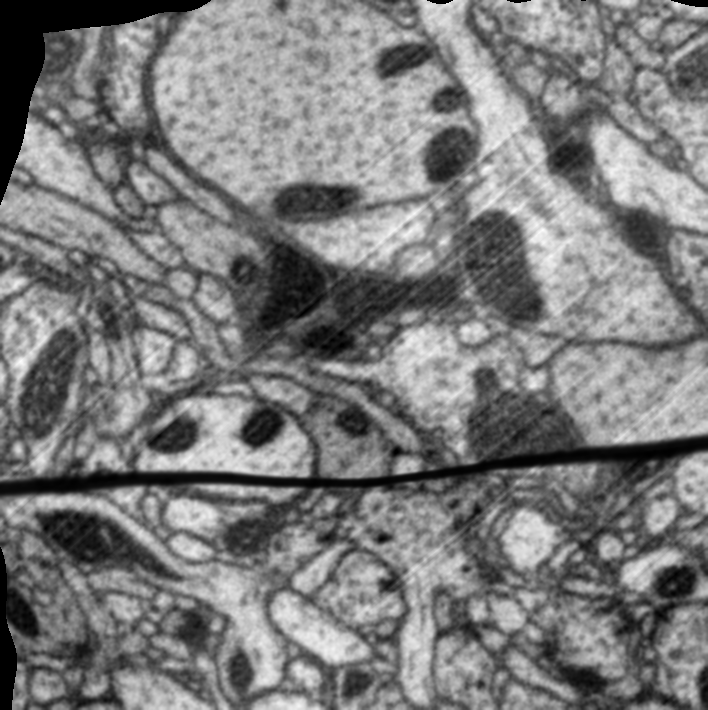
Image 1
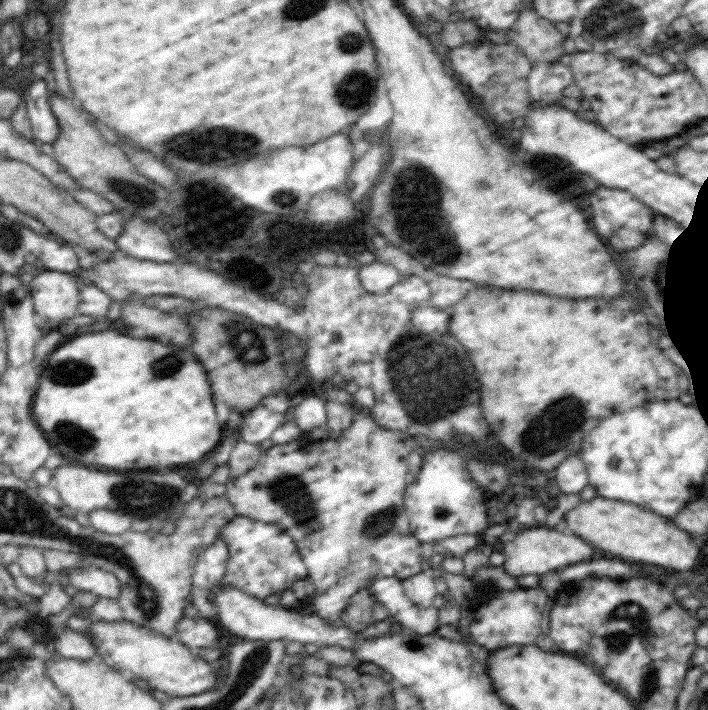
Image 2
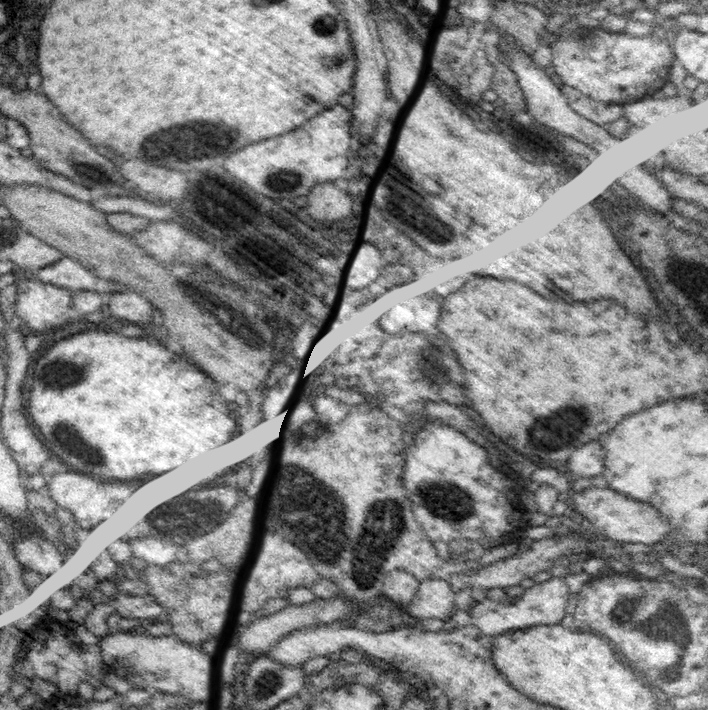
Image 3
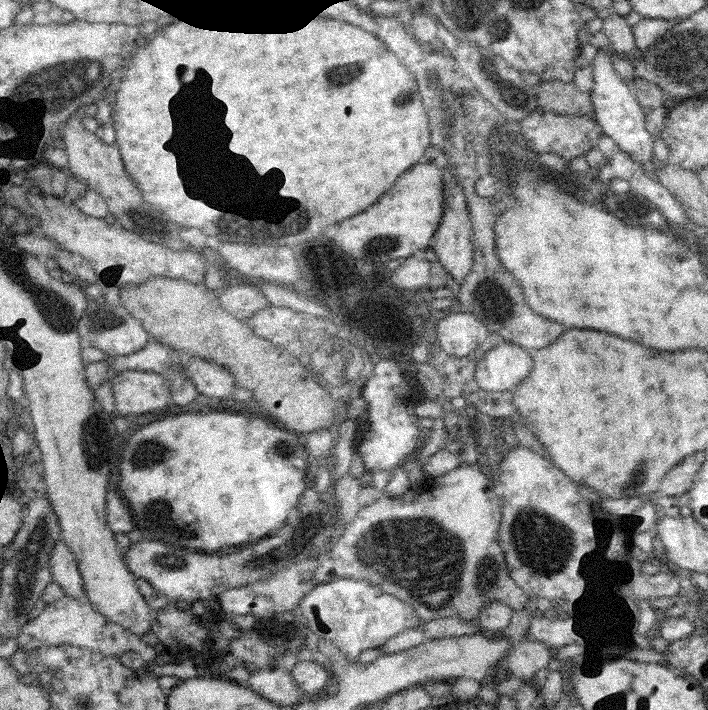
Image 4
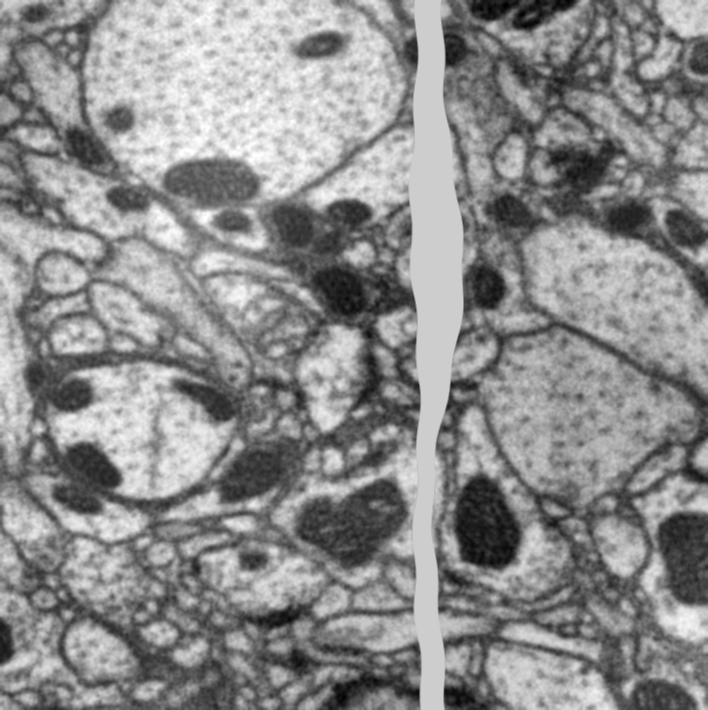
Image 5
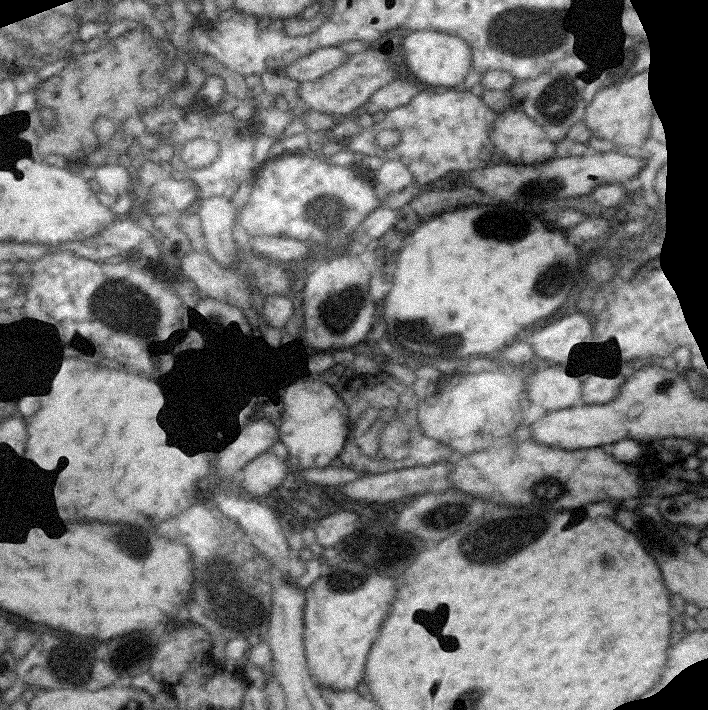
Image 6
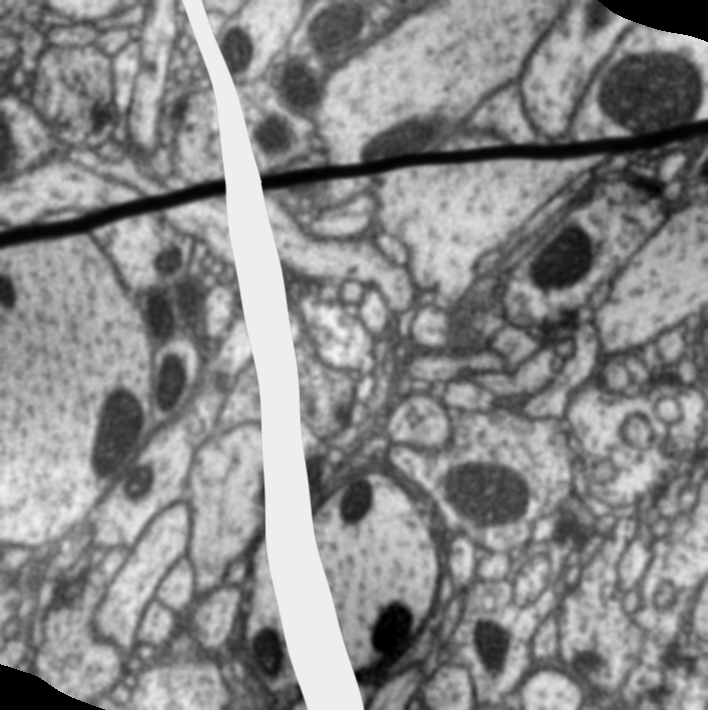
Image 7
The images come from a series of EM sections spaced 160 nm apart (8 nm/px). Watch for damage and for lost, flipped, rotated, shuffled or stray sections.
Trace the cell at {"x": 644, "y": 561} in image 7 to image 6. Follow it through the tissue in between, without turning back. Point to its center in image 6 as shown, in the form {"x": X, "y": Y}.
{"x": 322, "y": 61}

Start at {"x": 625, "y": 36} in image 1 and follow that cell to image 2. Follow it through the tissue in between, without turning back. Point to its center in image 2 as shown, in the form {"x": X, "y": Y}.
{"x": 556, "y": 8}

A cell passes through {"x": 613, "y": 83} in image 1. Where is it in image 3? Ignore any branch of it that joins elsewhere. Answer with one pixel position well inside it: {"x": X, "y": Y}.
{"x": 523, "y": 22}

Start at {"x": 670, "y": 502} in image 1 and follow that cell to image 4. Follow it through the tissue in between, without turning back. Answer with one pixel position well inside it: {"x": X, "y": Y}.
{"x": 678, "y": 481}

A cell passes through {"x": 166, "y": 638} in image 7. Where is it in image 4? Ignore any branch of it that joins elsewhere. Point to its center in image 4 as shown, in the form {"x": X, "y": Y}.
{"x": 114, "y": 331}

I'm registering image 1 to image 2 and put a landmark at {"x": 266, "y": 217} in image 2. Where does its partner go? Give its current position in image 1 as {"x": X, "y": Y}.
{"x": 357, "y": 278}

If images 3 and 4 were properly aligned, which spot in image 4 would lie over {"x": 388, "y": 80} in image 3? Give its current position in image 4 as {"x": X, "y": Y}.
{"x": 470, "y": 146}

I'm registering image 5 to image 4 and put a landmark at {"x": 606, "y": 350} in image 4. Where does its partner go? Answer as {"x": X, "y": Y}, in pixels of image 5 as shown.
{"x": 585, "y": 346}

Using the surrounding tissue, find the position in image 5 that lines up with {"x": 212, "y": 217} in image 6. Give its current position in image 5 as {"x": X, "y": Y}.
{"x": 347, "y": 594}

